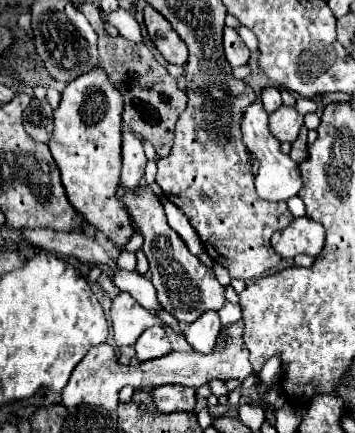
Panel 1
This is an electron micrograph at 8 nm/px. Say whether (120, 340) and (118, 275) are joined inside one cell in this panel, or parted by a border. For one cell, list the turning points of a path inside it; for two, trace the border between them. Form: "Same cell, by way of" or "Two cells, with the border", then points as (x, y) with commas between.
Two cells, with the border (121, 292), (129, 293), (134, 298), (134, 301), (138, 302), (138, 305), (143, 306), (151, 314), (157, 316)

